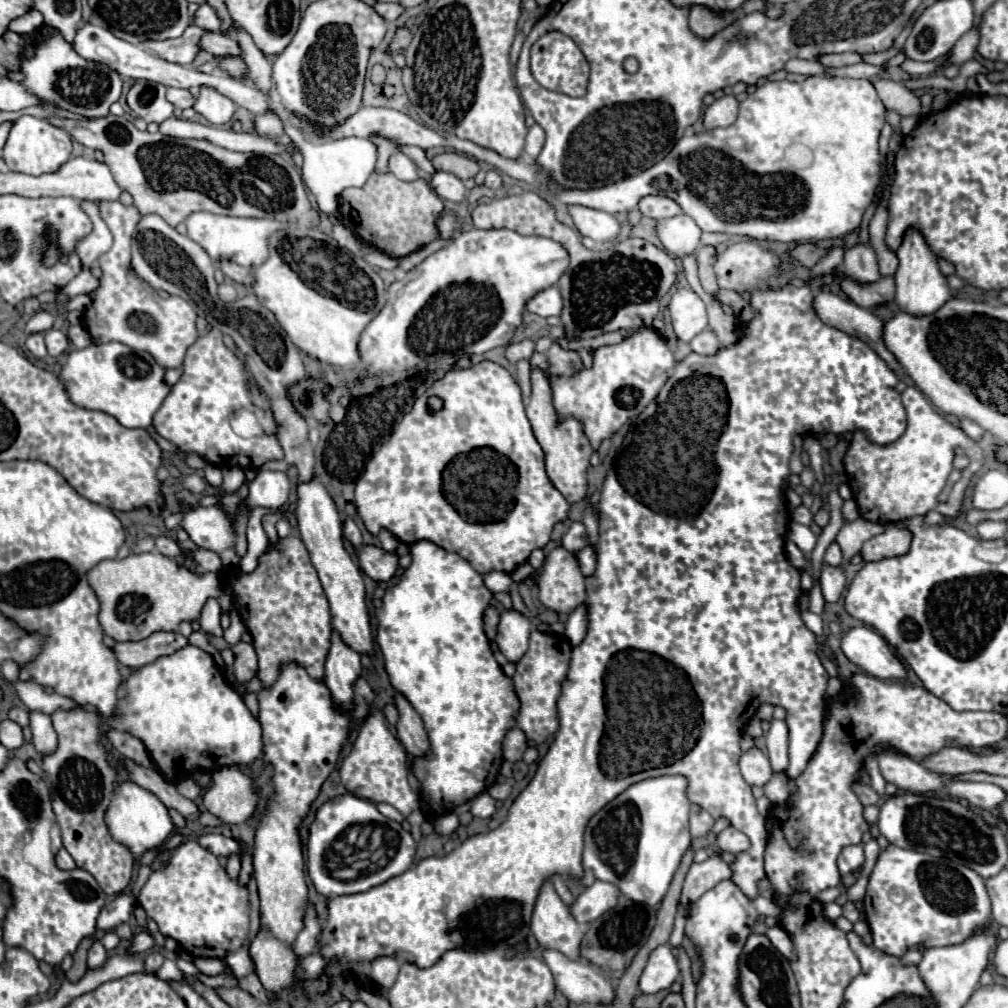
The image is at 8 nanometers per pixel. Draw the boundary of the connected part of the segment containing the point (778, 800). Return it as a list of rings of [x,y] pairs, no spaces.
[[[774,774],[772,780],[764,786],[764,792],[766,792],[766,798],[768,798],[772,804],[782,804],[782,806],[784,806],[784,804],[790,800],[786,774]]]

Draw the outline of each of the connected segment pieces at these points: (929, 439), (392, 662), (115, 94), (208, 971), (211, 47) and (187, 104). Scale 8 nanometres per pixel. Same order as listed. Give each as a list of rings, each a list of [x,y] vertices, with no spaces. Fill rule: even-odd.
[[[908,386],[902,392],[902,404],[906,408],[908,414],[908,428],[906,432],[890,446],[878,446],[872,444],[864,432],[854,432],[854,438],[844,454],[844,468],[846,468],[846,480],[852,488],[854,500],[858,504],[860,516],[868,522],[876,522],[876,524],[894,524],[900,520],[908,520],[910,516],[924,516],[930,510],[938,510],[942,516],[946,518],[956,518],[962,510],[962,502],[964,502],[964,492],[972,480],[972,476],[980,470],[980,466],[984,464],[984,454],[982,448],[968,438],[958,426],[954,426],[952,422],[948,422],[938,410],[932,408],[932,404],[924,398],[924,394],[916,388],[916,386]],[[956,448],[962,448],[964,454],[970,458],[970,464],[962,470],[962,476],[956,478],[954,482],[950,482],[950,474],[954,472],[954,456],[956,456]],[[946,488],[946,502],[938,502],[938,496],[942,494],[942,490]]]
[[[420,540],[420,542],[412,544],[410,552],[412,552],[412,564],[402,572],[398,584],[386,590],[386,594],[382,598],[382,608],[376,610],[376,620],[378,620],[376,642],[378,642],[380,650],[382,650],[384,666],[386,666],[386,672],[388,672],[388,678],[390,678],[392,686],[398,692],[402,692],[408,698],[408,702],[414,706],[414,710],[422,716],[422,722],[424,722],[424,728],[426,728],[426,734],[428,734],[430,750],[424,756],[414,758],[412,772],[414,772],[414,776],[422,784],[422,790],[420,790],[422,812],[424,812],[424,816],[428,820],[432,820],[432,818],[442,816],[448,810],[452,810],[452,808],[468,802],[468,800],[472,800],[474,796],[478,796],[480,792],[486,792],[492,786],[492,782],[496,780],[496,776],[500,772],[500,766],[502,766],[502,740],[504,740],[506,732],[516,726],[514,724],[514,712],[518,712],[518,696],[514,696],[514,682],[512,682],[512,678],[506,676],[504,670],[502,670],[502,666],[494,660],[492,650],[490,650],[490,642],[488,642],[488,638],[484,634],[482,616],[484,616],[484,610],[488,608],[488,604],[492,600],[492,592],[484,586],[482,576],[462,556],[458,556],[454,552],[446,552],[444,548],[438,548],[436,544],[432,544],[428,540]]]
[[[38,28],[34,34],[30,34],[30,44],[34,48],[32,58],[20,60],[20,72],[24,74],[24,80],[20,82],[28,92],[34,92],[34,96],[56,104],[58,108],[84,116],[84,118],[104,118],[110,114],[110,106],[120,100],[122,94],[122,78],[112,68],[106,68],[106,64],[94,64],[90,60],[82,60],[72,48],[70,42],[64,40],[62,32],[56,28],[48,28],[48,34],[36,40],[42,28]]]
[[[194,958],[194,964],[206,976],[218,976],[222,972],[222,962],[214,958]]]
[[[208,32],[206,36],[202,36],[202,40],[198,42],[198,46],[214,56],[242,56],[240,46],[236,42],[234,36],[226,36],[220,32]]]
[[[168,88],[166,92],[166,100],[170,100],[170,104],[174,104],[176,108],[192,108],[194,106],[194,96],[188,90],[182,88]]]

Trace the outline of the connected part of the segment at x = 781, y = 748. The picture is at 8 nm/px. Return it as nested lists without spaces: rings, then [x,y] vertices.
[[[772,720],[766,734],[768,756],[774,772],[786,772],[788,768],[788,728],[784,720]]]

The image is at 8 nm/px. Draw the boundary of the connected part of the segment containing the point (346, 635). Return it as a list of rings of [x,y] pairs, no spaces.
[[[310,478],[308,482],[298,482],[296,486],[296,520],[298,532],[304,544],[308,544],[310,560],[318,572],[322,588],[326,592],[332,626],[340,632],[342,640],[352,646],[360,654],[372,654],[372,630],[370,630],[370,616],[364,602],[364,580],[360,568],[354,564],[352,556],[344,548],[342,540],[342,520],[336,510],[332,496],[328,494],[326,486],[320,478]]]

